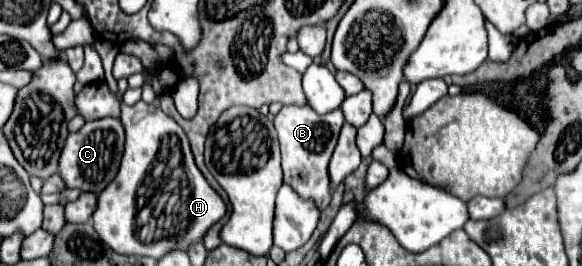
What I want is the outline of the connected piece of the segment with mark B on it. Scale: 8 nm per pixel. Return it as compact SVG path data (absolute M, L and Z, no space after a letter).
M283 106L275 116L275 130L281 142L283 158L283 182L289 184L299 196L313 198L319 210L325 210L331 202L331 180L327 176L327 164L335 150L339 130L343 126L343 112L337 108L325 116L311 110L311 106Z

